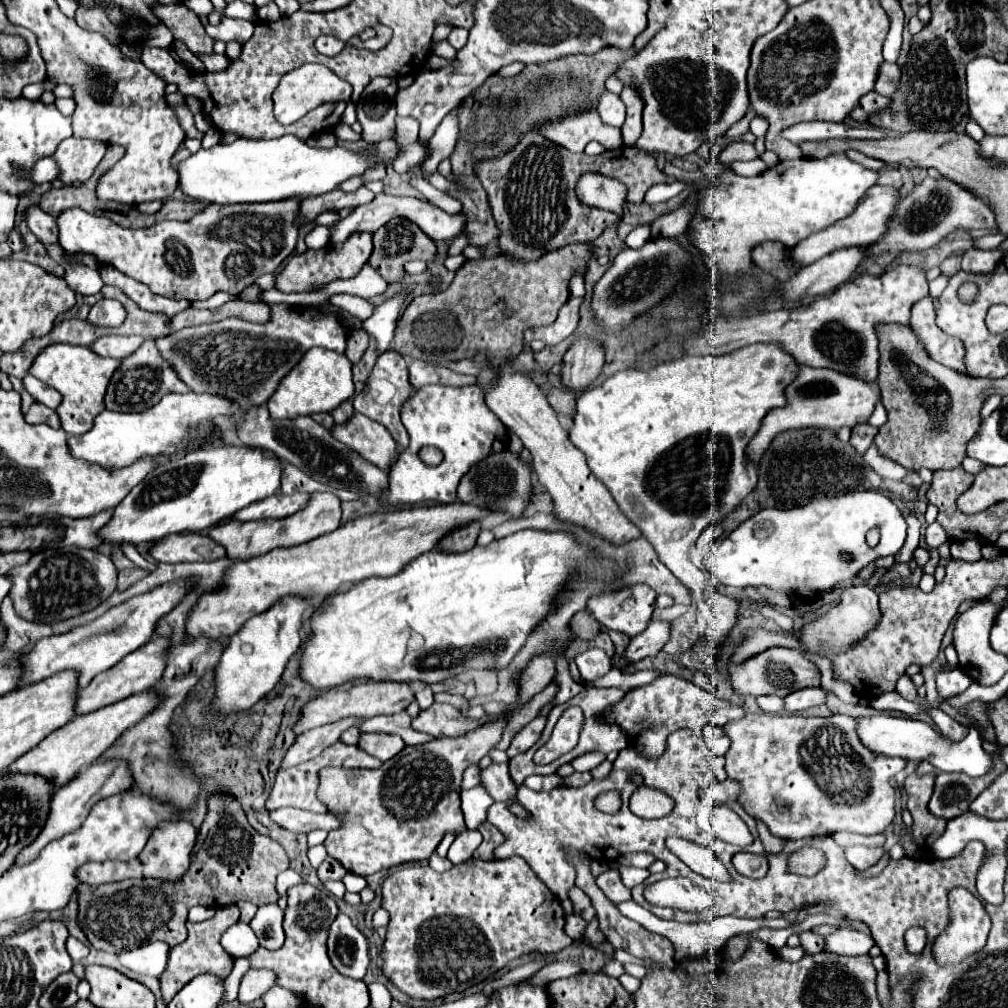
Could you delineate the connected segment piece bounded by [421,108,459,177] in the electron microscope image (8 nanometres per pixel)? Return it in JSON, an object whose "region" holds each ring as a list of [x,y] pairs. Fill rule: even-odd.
{"region":[[[455,108],[444,117],[439,127],[437,127],[435,135],[429,141],[431,157],[427,157],[427,161],[421,167],[421,175],[423,177],[435,173],[439,161],[447,159],[447,155],[453,151],[455,141],[457,141],[457,131],[459,131],[459,120]]]}

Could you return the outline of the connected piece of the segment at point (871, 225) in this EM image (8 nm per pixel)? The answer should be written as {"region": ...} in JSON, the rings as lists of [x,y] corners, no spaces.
{"region":[[[873,185],[871,189],[865,191],[865,195],[859,199],[855,211],[849,217],[845,217],[843,221],[837,221],[835,225],[829,225],[827,229],[823,229],[819,233],[813,233],[811,237],[799,241],[795,247],[789,247],[787,249],[787,257],[791,261],[795,261],[795,265],[805,267],[805,265],[811,265],[813,261],[817,261],[817,259],[837,251],[837,249],[843,249],[843,247],[863,247],[863,245],[875,243],[887,229],[887,217],[895,209],[895,201],[899,201],[899,191],[897,189]]]}

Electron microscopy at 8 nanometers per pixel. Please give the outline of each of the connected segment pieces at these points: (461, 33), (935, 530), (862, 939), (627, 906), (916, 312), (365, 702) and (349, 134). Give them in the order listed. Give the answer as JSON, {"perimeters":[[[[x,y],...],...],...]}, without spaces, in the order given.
{"perimeters":[[[[455,27],[455,29],[451,31],[451,35],[447,37],[447,41],[449,41],[455,49],[461,49],[461,47],[467,43],[467,37],[469,37],[469,31],[467,31],[467,29]]],[[[931,523],[931,525],[925,529],[925,541],[927,541],[929,547],[939,547],[939,545],[943,545],[943,543],[949,543],[951,539],[949,539],[947,531],[941,529],[939,523]]],[[[837,929],[833,935],[825,937],[825,951],[837,953],[837,955],[867,955],[869,949],[875,945],[875,939],[867,933],[855,931],[855,929]]],[[[627,901],[627,903],[621,903],[617,905],[619,911],[637,921],[639,925],[643,925],[645,929],[653,931],[653,933],[661,933],[665,937],[669,937],[675,947],[677,947],[677,959],[685,959],[685,957],[699,957],[699,955],[705,955],[709,951],[715,951],[715,949],[721,949],[733,935],[737,933],[753,933],[761,927],[793,927],[795,923],[793,921],[787,921],[785,917],[781,919],[735,919],[735,917],[721,917],[721,919],[713,919],[713,921],[707,921],[707,923],[679,923],[679,921],[667,921],[667,919],[661,919],[657,915],[653,915],[651,911],[643,909],[639,903],[635,901]]],[[[927,295],[919,303],[915,303],[911,307],[909,327],[915,331],[915,335],[919,337],[919,341],[923,343],[923,347],[927,349],[927,353],[933,361],[957,371],[959,375],[967,375],[967,367],[965,367],[965,359],[963,359],[965,345],[957,337],[951,337],[937,327],[935,309],[937,309],[937,303],[931,295]]],[[[383,681],[383,683],[365,683],[365,685],[355,685],[351,689],[329,689],[329,691],[319,691],[317,695],[313,695],[299,713],[299,721],[293,725],[293,733],[299,735],[307,729],[319,727],[319,725],[327,725],[327,723],[335,723],[341,721],[345,717],[357,717],[357,719],[369,719],[375,715],[395,715],[399,711],[403,711],[411,701],[413,701],[413,691],[407,683],[391,683],[391,681]]],[[[339,123],[339,125],[335,127],[335,137],[337,137],[337,139],[341,139],[341,141],[350,142],[356,142],[361,139],[361,135],[357,135],[357,133],[347,125],[347,123]]]]}

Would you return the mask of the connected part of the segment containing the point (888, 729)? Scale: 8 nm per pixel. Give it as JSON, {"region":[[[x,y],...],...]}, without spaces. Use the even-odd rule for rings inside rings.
{"region":[[[877,715],[877,717],[863,717],[857,719],[859,727],[859,739],[863,745],[867,745],[871,751],[889,755],[889,757],[901,757],[905,761],[929,761],[935,769],[939,771],[959,771],[969,777],[983,777],[995,771],[995,761],[993,755],[983,749],[983,739],[979,737],[979,731],[971,727],[969,735],[963,741],[951,741],[943,737],[939,731],[935,731],[929,723],[917,721],[917,719],[905,719],[905,717],[887,717],[887,715]]]}

